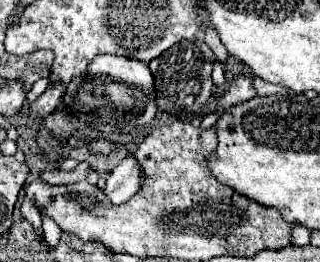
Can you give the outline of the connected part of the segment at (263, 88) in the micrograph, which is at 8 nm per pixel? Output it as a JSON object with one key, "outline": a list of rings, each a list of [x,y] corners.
{"outline":[[[259,76],[253,78],[253,88],[259,96],[267,96],[267,94],[285,94],[285,88],[283,86],[277,86],[277,84],[269,84],[265,80],[261,80]]]}

